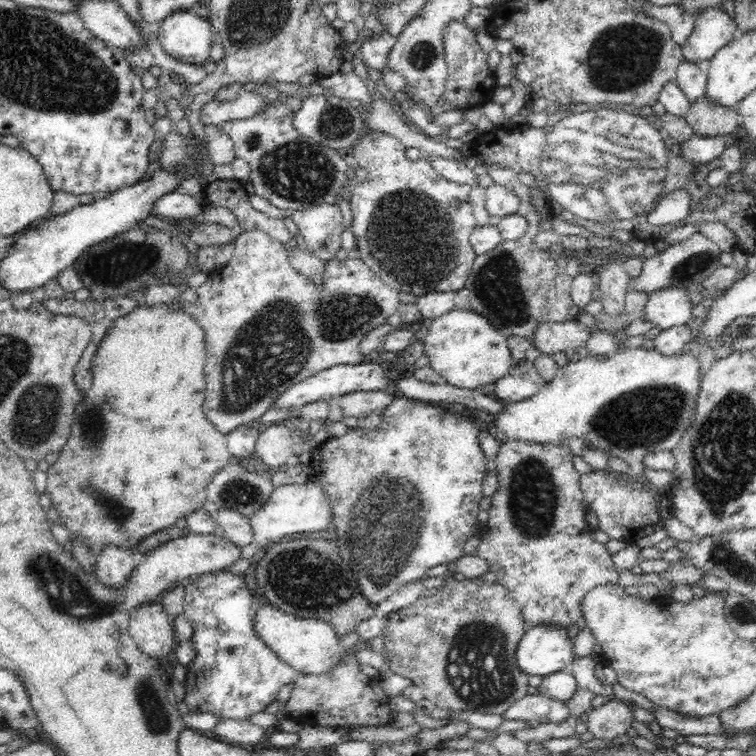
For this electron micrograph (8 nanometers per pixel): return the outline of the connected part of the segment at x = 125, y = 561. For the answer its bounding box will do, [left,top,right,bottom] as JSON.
[95,544,142,590]

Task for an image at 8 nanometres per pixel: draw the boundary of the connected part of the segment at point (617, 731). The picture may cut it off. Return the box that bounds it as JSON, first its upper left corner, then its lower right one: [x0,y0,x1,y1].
[585,700,635,740]

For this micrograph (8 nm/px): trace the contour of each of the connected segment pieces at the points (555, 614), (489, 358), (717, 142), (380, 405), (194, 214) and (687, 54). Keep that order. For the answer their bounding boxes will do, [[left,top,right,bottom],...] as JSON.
[[474,440,619,630],[423,308,514,390],[680,135,727,168],[337,392,395,418],[151,191,204,221],[681,6,737,64]]

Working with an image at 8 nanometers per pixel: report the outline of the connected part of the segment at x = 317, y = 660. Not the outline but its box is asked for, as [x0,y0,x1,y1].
[254,604,348,675]

